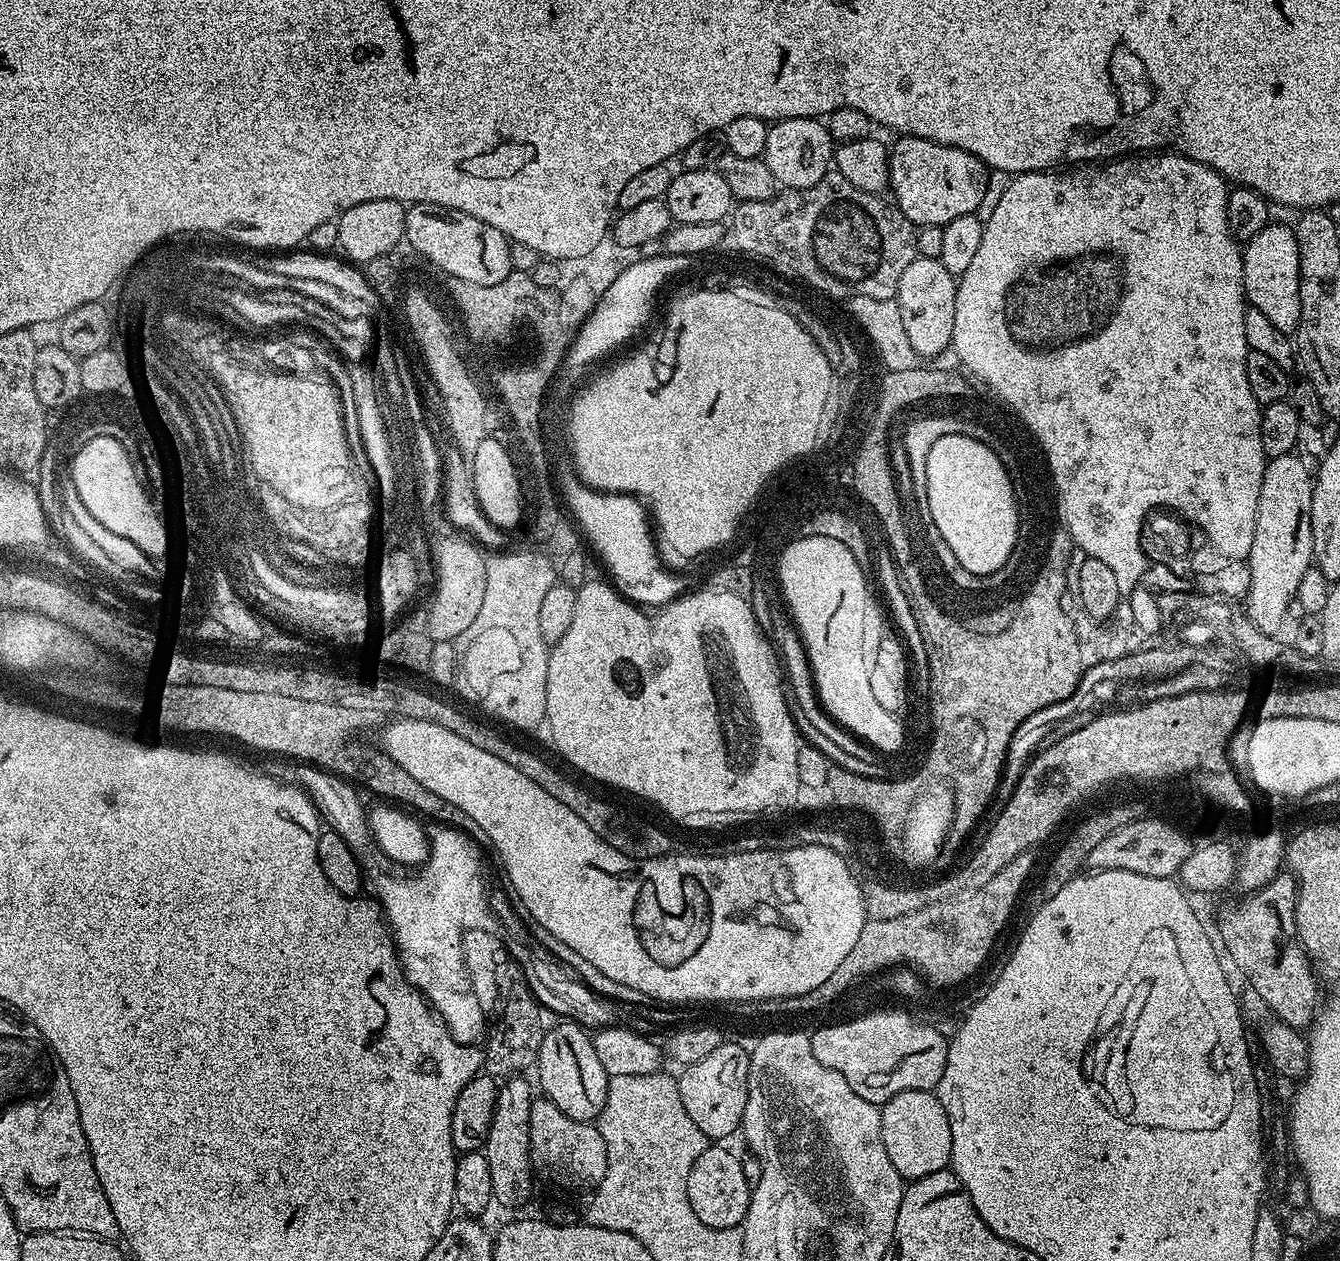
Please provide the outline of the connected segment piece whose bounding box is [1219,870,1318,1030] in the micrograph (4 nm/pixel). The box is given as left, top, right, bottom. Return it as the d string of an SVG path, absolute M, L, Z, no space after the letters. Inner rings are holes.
M1284 870L1281 871L1280 875L1275 876L1271 882L1268 883L1264 888L1257 888L1255 892L1251 893L1247 897L1248 901L1245 902L1241 908L1224 908L1220 912L1220 940L1219 943L1222 945L1224 943L1223 951L1226 953L1228 951L1228 956L1230 959L1236 963L1236 968L1241 972L1242 975L1248 979L1248 984L1253 988L1254 991L1260 995L1260 1000L1273 1012L1275 1019L1281 1024L1289 1024L1291 1028L1297 1030L1304 1030L1311 1025L1312 1021L1315 1020L1318 1011L1318 1003L1316 1004L1316 980L1318 981L1317 973L1314 971L1314 965L1308 958L1308 953L1304 950L1304 945L1300 943L1298 937L1296 937L1296 893L1298 889L1296 886L1296 878L1292 875L1291 871Z

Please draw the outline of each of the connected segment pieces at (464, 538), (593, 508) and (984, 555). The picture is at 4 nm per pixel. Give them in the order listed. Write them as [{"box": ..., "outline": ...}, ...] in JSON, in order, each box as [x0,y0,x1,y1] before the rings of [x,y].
[{"box":[426,532,486,641],"outline":[[[438,532],[430,538],[436,593],[432,596],[432,605],[426,608],[426,615],[433,641],[459,641],[466,626],[470,626],[470,622],[478,618],[482,598],[486,598],[486,556],[481,545],[473,542],[467,535],[450,533],[452,534]]]},{"box":[558,454,685,606],"outline":[[[562,454],[558,467],[558,482],[564,495],[571,501],[569,510],[575,523],[586,537],[587,543],[589,540],[596,547],[595,555],[606,569],[607,575],[612,575],[611,583],[615,585],[620,595],[640,606],[663,605],[666,600],[664,592],[669,592],[669,597],[672,598],[681,595],[685,591],[684,580],[680,577],[683,575],[672,570],[666,571],[663,561],[660,560],[645,505],[634,496],[581,487],[576,482],[571,455]]]},{"box":[926,433,1020,574],"outline":[[[960,433],[946,434],[942,438],[938,438],[938,442],[930,449],[929,458],[926,463],[926,490],[928,491],[926,498],[930,502],[930,510],[928,511],[930,523],[937,528],[938,534],[942,534],[942,538],[950,546],[950,550],[958,558],[958,562],[971,574],[993,574],[994,571],[998,570],[1014,550],[1016,535],[1020,529],[1020,513],[1017,507],[1015,490],[1012,488],[1011,478],[1008,476],[1008,471],[1003,462],[999,460],[998,454],[988,444],[975,440],[973,437],[966,437]]]}]

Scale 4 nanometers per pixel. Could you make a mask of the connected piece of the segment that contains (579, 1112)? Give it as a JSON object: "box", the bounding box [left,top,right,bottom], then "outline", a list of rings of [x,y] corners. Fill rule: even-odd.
{"box":[534,1022,608,1121],"outline":[[[558,1022],[542,1038],[542,1050],[534,1065],[535,1079],[543,1095],[562,1114],[575,1120],[595,1121],[599,1117],[608,1093],[608,1074],[598,1062],[592,1036],[575,1022]],[[540,1079],[540,1084],[539,1080]]]}

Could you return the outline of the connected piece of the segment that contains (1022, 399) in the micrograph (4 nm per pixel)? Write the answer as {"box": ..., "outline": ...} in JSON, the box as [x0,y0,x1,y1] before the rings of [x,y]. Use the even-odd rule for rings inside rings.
{"box":[950,150,1266,594],"outline":[[[1156,150],[1151,154],[1136,154],[1131,158],[1117,158],[1107,162],[1088,162],[1083,166],[1069,167],[1067,170],[1021,172],[1015,178],[1009,179],[1006,192],[999,199],[994,214],[991,215],[989,221],[984,222],[982,242],[978,246],[975,257],[970,262],[970,267],[960,275],[956,285],[954,334],[950,345],[951,351],[955,352],[956,359],[962,365],[965,373],[976,378],[994,374],[1002,380],[1002,390],[997,389],[995,391],[997,399],[1008,404],[1016,412],[1017,418],[1032,431],[1034,436],[1040,437],[1040,440],[1043,441],[1042,448],[1047,449],[1048,456],[1051,457],[1056,481],[1060,486],[1061,503],[1064,504],[1064,516],[1068,517],[1068,526],[1075,533],[1076,540],[1080,542],[1079,551],[1085,557],[1098,562],[1106,562],[1106,566],[1110,566],[1114,578],[1118,578],[1118,590],[1122,594],[1133,592],[1136,588],[1141,587],[1143,580],[1140,579],[1143,578],[1144,571],[1150,568],[1150,564],[1145,559],[1139,544],[1140,516],[1144,516],[1144,508],[1148,508],[1148,504],[1176,504],[1176,508],[1184,508],[1184,512],[1188,512],[1193,520],[1200,521],[1200,524],[1204,524],[1204,528],[1208,528],[1208,538],[1216,540],[1219,548],[1224,548],[1224,552],[1229,552],[1230,560],[1244,560],[1250,554],[1250,546],[1254,546],[1254,526],[1258,518],[1258,494],[1262,490],[1262,474],[1264,473],[1266,457],[1262,446],[1262,430],[1260,429],[1262,405],[1254,398],[1254,390],[1250,390],[1250,382],[1246,382],[1246,358],[1250,349],[1246,342],[1246,322],[1242,319],[1242,313],[1246,308],[1244,253],[1230,230],[1230,222],[1228,221],[1229,191],[1229,181],[1213,170],[1209,164],[1203,164],[1189,156],[1181,156],[1179,152],[1171,150]]]}

